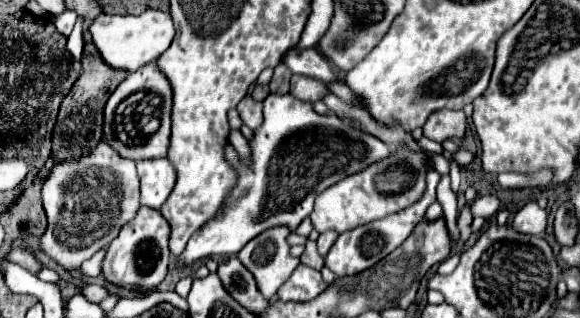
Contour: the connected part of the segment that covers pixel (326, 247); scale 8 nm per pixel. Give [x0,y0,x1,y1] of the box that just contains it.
[316,231,338,255]

